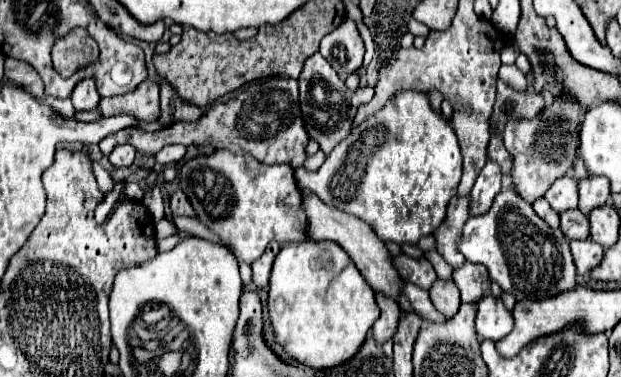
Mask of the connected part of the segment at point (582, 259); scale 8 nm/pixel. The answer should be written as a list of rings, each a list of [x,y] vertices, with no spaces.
[[[582,239],[582,241],[570,241],[570,251],[574,255],[574,265],[578,277],[590,273],[604,257],[602,245],[594,243],[592,239]]]

